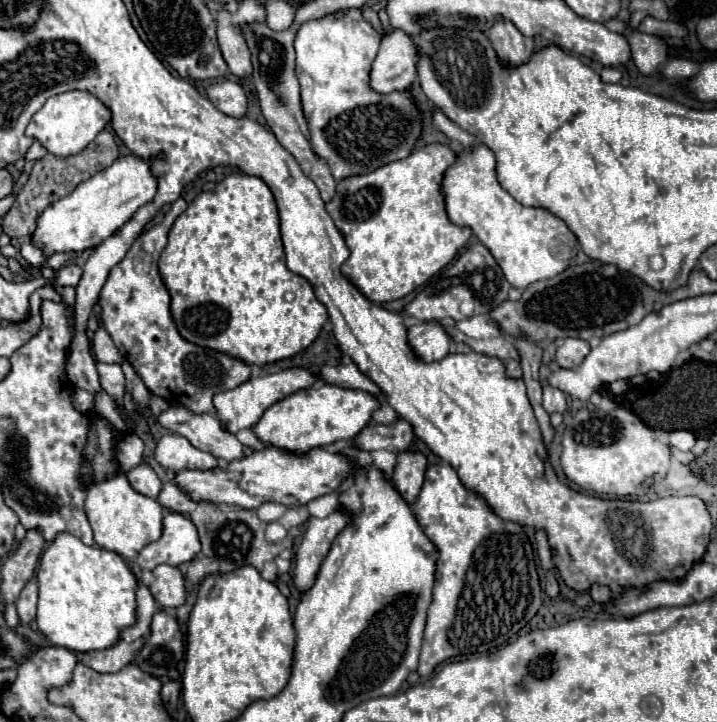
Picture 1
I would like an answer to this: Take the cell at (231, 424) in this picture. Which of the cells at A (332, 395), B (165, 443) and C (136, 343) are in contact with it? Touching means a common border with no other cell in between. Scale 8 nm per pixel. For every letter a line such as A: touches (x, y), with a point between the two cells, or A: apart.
A: touches (279, 400)
B: apart
C: touches (224, 391)

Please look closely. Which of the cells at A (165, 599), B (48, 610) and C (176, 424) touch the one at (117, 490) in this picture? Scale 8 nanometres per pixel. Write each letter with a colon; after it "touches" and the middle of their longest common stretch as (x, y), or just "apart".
A: apart
B: touches (113, 551)
C: apart

